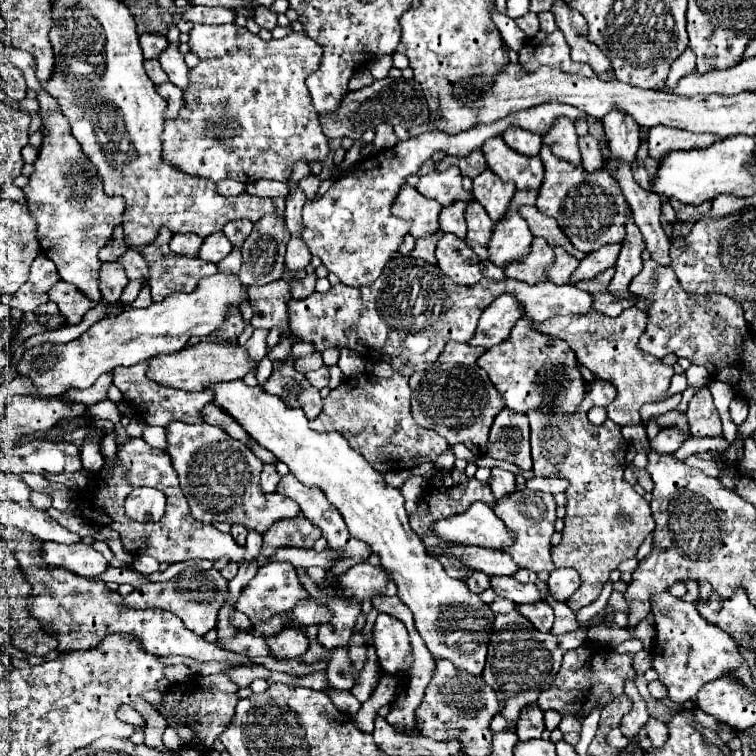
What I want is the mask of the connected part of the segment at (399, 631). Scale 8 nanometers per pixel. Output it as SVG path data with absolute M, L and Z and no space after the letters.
M379 614L373 626L373 642L381 670L391 676L409 676L413 664L413 650L403 622L389 614Z

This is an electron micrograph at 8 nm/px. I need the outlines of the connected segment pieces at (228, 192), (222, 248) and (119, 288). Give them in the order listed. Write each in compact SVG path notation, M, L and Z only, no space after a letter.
M223 180L223 182L217 182L217 190L223 196L239 196L245 192L245 184L237 180Z
M215 232L211 236L207 236L199 248L199 258L203 258L205 262L213 262L219 264L227 254L231 254L233 246L227 240L227 236L223 232Z
M105 262L101 266L101 280L99 280L99 288L101 288L101 294L107 302L115 304L119 302L125 286L127 286L129 278L125 276L121 264L117 262Z

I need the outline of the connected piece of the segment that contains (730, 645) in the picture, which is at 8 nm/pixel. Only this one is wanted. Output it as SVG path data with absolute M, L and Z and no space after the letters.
M669 590L653 594L649 602L657 628L657 640L651 648L653 668L657 670L659 680L667 686L667 696L673 702L677 704L683 704L685 700L695 702L699 686L727 672L733 674L739 682L747 682L747 686L751 684L751 674L743 658L739 658L735 642L729 638L729 634L703 620L697 612L695 602L683 602L681 598L671 596Z

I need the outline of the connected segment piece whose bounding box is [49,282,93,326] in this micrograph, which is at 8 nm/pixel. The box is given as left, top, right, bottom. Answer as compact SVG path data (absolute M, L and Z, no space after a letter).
M57 282L49 290L49 300L59 306L59 310L65 316L69 326L79 324L83 320L85 312L93 308L93 302L89 302L89 298L83 298L83 294L79 294L79 290L75 290L75 286L71 286L67 282Z

